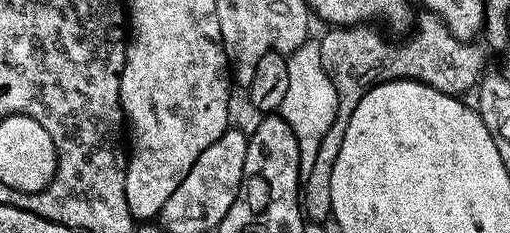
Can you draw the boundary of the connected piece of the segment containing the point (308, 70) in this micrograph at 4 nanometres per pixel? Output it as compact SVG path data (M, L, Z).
M306 39L287 58L287 90L280 93L281 108L279 114L295 134L295 142L299 142L299 162L302 173L309 172L315 166L315 154L319 154L319 146L323 142L323 134L335 120L339 98L333 85L333 79L323 70L321 45L316 39Z

